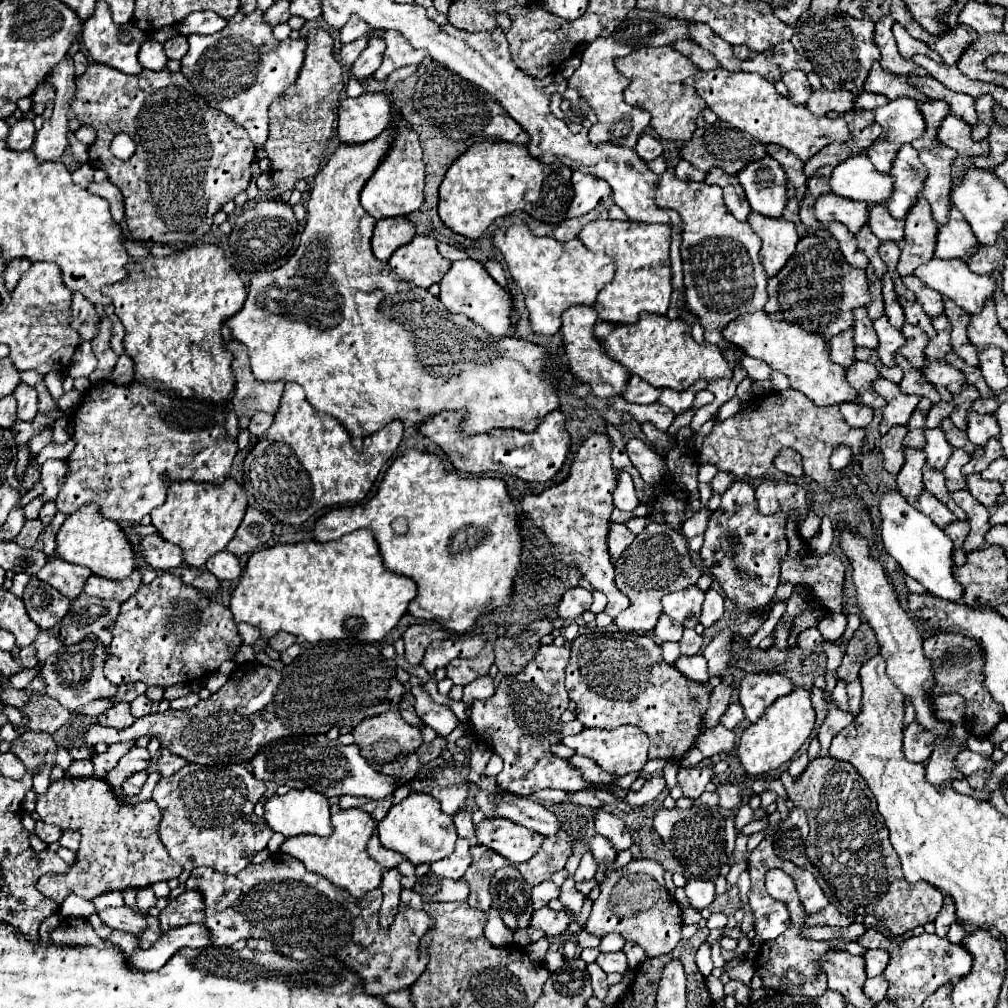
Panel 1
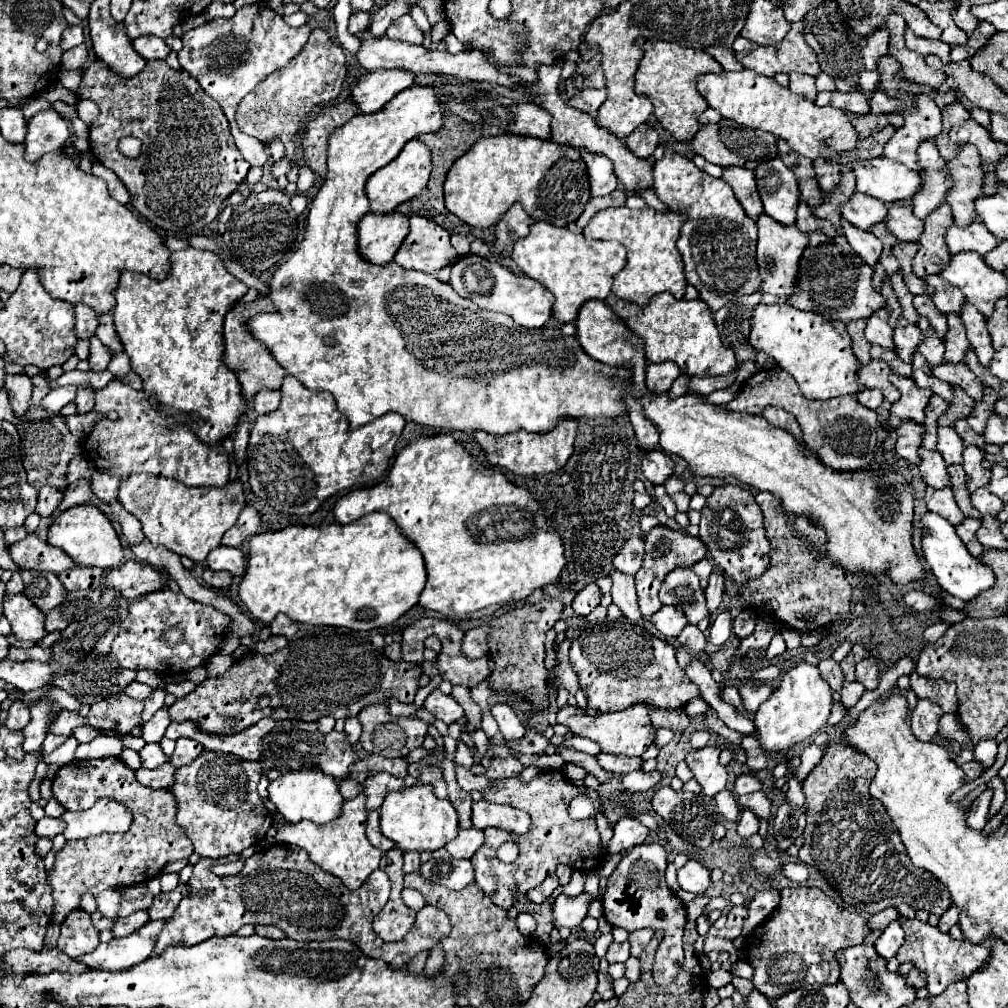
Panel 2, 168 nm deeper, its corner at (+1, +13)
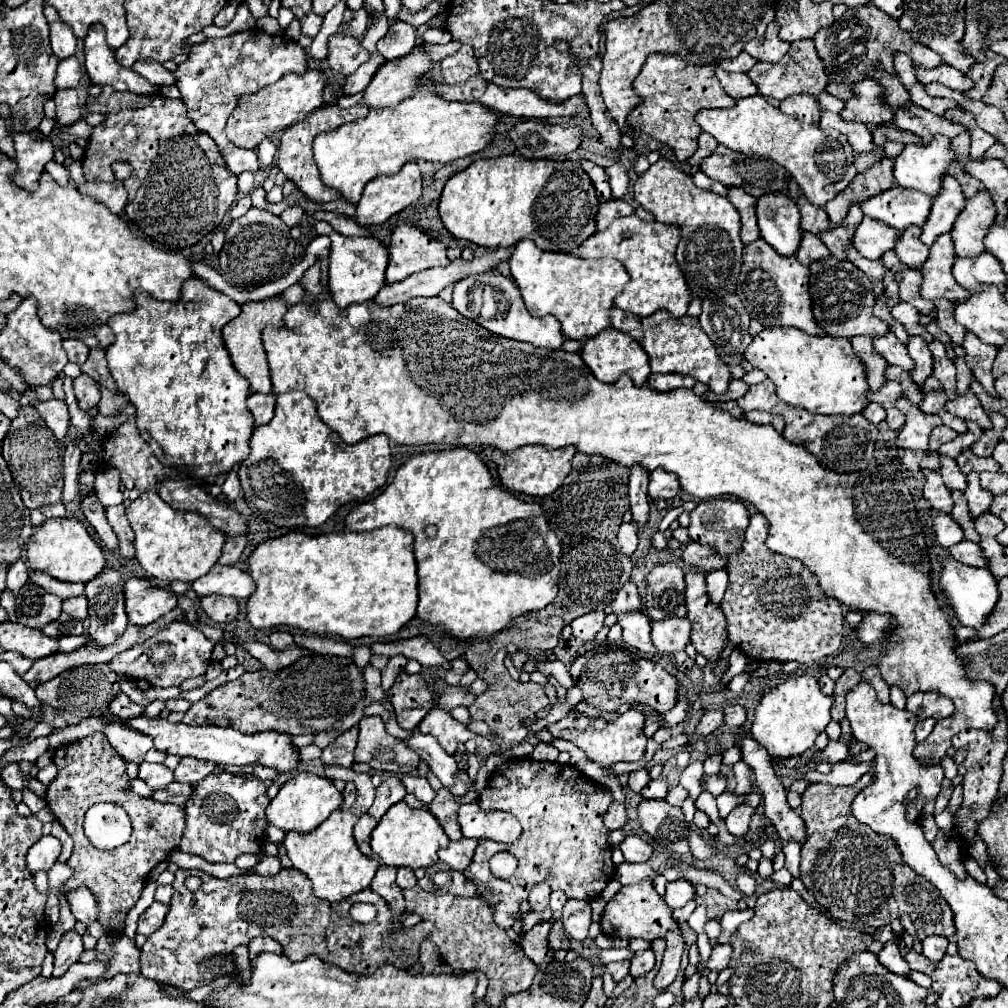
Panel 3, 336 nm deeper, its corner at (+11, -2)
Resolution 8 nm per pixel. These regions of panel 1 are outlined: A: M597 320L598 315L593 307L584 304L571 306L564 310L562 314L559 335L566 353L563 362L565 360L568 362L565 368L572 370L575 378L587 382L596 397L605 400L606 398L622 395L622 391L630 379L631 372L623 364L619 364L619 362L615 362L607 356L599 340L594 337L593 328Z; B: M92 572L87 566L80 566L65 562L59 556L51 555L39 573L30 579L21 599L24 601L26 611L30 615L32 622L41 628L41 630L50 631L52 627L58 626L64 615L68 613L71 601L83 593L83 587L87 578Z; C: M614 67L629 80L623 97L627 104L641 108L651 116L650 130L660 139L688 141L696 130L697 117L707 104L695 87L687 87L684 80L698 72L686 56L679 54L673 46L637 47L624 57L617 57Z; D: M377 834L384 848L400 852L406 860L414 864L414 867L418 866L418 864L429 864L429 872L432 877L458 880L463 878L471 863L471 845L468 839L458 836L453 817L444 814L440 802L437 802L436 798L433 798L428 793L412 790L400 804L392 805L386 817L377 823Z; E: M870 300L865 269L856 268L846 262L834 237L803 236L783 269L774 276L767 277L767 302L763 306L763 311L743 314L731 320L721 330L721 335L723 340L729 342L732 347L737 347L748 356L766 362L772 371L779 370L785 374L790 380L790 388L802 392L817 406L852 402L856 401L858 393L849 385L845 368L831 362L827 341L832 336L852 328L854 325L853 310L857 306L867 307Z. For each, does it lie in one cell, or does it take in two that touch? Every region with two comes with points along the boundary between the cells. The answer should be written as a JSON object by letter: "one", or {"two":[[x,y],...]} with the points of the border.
{"A":"one","B":{"two":[[34,577],[46,581],[71,600]]},"C":"one","D":{"two":[[458,836],[450,853],[429,864]]},"E":{"two":[[763,311],[777,319],[781,318],[796,323],[803,329],[818,333],[826,341]]}}

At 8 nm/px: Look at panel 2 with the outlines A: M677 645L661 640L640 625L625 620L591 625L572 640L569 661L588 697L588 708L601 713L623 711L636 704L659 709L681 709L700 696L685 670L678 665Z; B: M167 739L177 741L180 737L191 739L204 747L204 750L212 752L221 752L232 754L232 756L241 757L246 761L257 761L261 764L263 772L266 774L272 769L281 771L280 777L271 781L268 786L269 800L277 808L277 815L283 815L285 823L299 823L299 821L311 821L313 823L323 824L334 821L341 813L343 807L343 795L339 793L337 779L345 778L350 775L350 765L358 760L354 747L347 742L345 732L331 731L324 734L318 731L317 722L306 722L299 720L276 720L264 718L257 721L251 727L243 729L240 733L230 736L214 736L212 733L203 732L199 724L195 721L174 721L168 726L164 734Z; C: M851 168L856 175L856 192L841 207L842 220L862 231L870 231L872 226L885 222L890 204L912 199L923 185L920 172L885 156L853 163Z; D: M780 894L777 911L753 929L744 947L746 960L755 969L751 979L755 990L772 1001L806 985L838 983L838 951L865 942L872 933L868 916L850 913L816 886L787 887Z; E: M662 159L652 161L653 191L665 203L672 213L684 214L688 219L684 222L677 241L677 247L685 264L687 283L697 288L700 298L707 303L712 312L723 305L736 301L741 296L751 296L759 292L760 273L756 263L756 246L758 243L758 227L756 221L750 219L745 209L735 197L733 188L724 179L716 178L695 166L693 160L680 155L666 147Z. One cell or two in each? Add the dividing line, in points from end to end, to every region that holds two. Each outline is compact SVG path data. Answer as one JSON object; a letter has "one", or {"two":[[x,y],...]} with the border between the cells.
{"A":"one","B":{"two":[[282,774],[303,767],[317,767],[327,775],[333,776],[336,780]]},"C":{"two":[[856,192],[862,192],[889,204]]},"D":"one","E":"one"}

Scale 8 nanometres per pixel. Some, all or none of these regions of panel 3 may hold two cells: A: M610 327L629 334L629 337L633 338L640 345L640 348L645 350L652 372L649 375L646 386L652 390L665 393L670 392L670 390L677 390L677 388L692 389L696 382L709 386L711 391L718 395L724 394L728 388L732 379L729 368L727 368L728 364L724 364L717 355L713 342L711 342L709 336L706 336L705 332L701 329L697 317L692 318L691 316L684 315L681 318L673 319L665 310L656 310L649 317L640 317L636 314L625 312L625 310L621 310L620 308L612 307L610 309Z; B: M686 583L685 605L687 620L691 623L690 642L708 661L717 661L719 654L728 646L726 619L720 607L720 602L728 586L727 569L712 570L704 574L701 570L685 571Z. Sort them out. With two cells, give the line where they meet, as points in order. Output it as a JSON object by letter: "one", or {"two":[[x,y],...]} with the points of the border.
{"A":{"two":[[652,373],[680,373],[690,375],[696,381]]},"B":{"two":[[706,574],[705,590],[707,597],[712,603],[719,606]]}}

